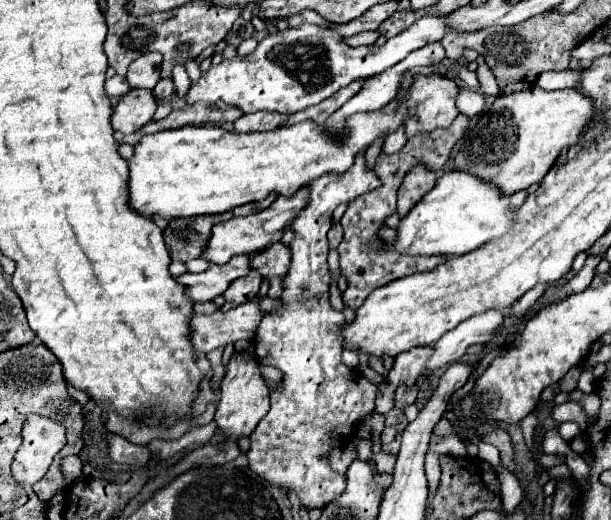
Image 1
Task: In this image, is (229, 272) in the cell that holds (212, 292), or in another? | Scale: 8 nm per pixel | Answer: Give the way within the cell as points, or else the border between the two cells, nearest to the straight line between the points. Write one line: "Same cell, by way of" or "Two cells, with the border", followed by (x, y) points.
Same cell, by way of (221, 282)

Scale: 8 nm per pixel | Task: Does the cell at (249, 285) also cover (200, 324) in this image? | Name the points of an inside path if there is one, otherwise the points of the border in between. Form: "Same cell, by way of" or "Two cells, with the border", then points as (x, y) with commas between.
Two cells, with the border (221, 308), (224, 312), (227, 312), (229, 309), (233, 309), (233, 307), (238, 307), (243, 303), (257, 299)

